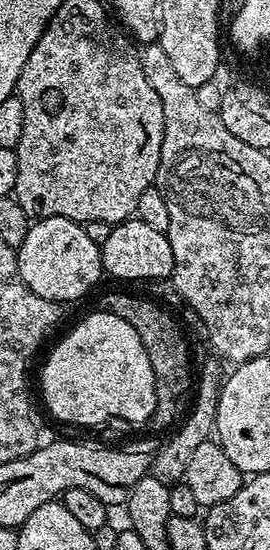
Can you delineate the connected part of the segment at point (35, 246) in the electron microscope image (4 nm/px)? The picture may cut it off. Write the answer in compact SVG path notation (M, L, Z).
M51 216L45 220L37 219L31 225L26 234L26 242L16 254L18 270L22 274L22 282L34 290L42 298L50 298L57 302L64 300L80 300L102 277L102 265L100 262L100 245L90 239L90 234L86 234L83 224L76 224L70 218L61 216Z

